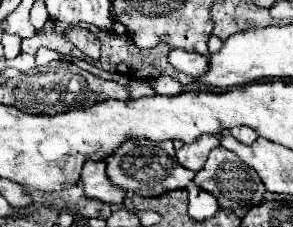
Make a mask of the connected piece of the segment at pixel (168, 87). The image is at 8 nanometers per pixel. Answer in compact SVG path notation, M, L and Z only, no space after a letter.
M160 76L160 78L156 78L156 80L152 82L152 88L154 88L154 92L160 94L160 96L174 96L174 94L178 94L178 92L184 90L184 86L182 86L180 82L176 82L174 78L170 78L170 76Z

